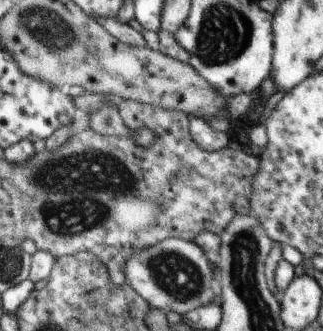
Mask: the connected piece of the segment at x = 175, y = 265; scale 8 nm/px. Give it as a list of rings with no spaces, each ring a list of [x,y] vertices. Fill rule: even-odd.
[[[166,238],[131,254],[124,264],[126,283],[151,307],[179,315],[188,313],[219,296],[209,257],[191,240]]]

